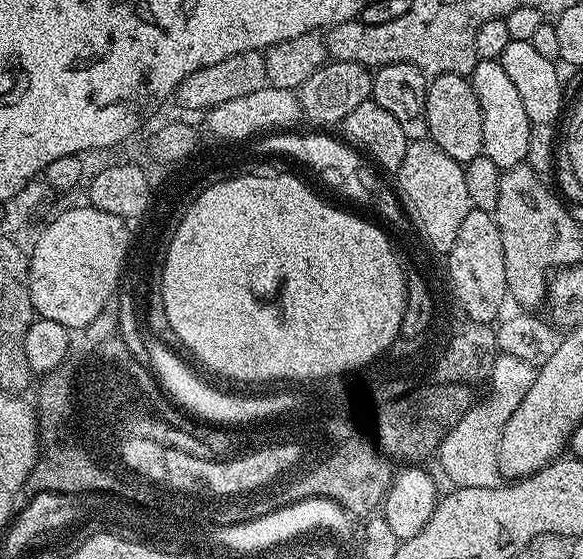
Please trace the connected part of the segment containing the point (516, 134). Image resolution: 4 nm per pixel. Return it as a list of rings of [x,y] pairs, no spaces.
[[[479,60],[469,74],[469,82],[480,102],[480,114],[484,118],[484,142],[482,155],[492,158],[503,170],[515,168],[525,161],[528,154],[530,119],[524,111],[520,93],[508,78],[501,60]]]

